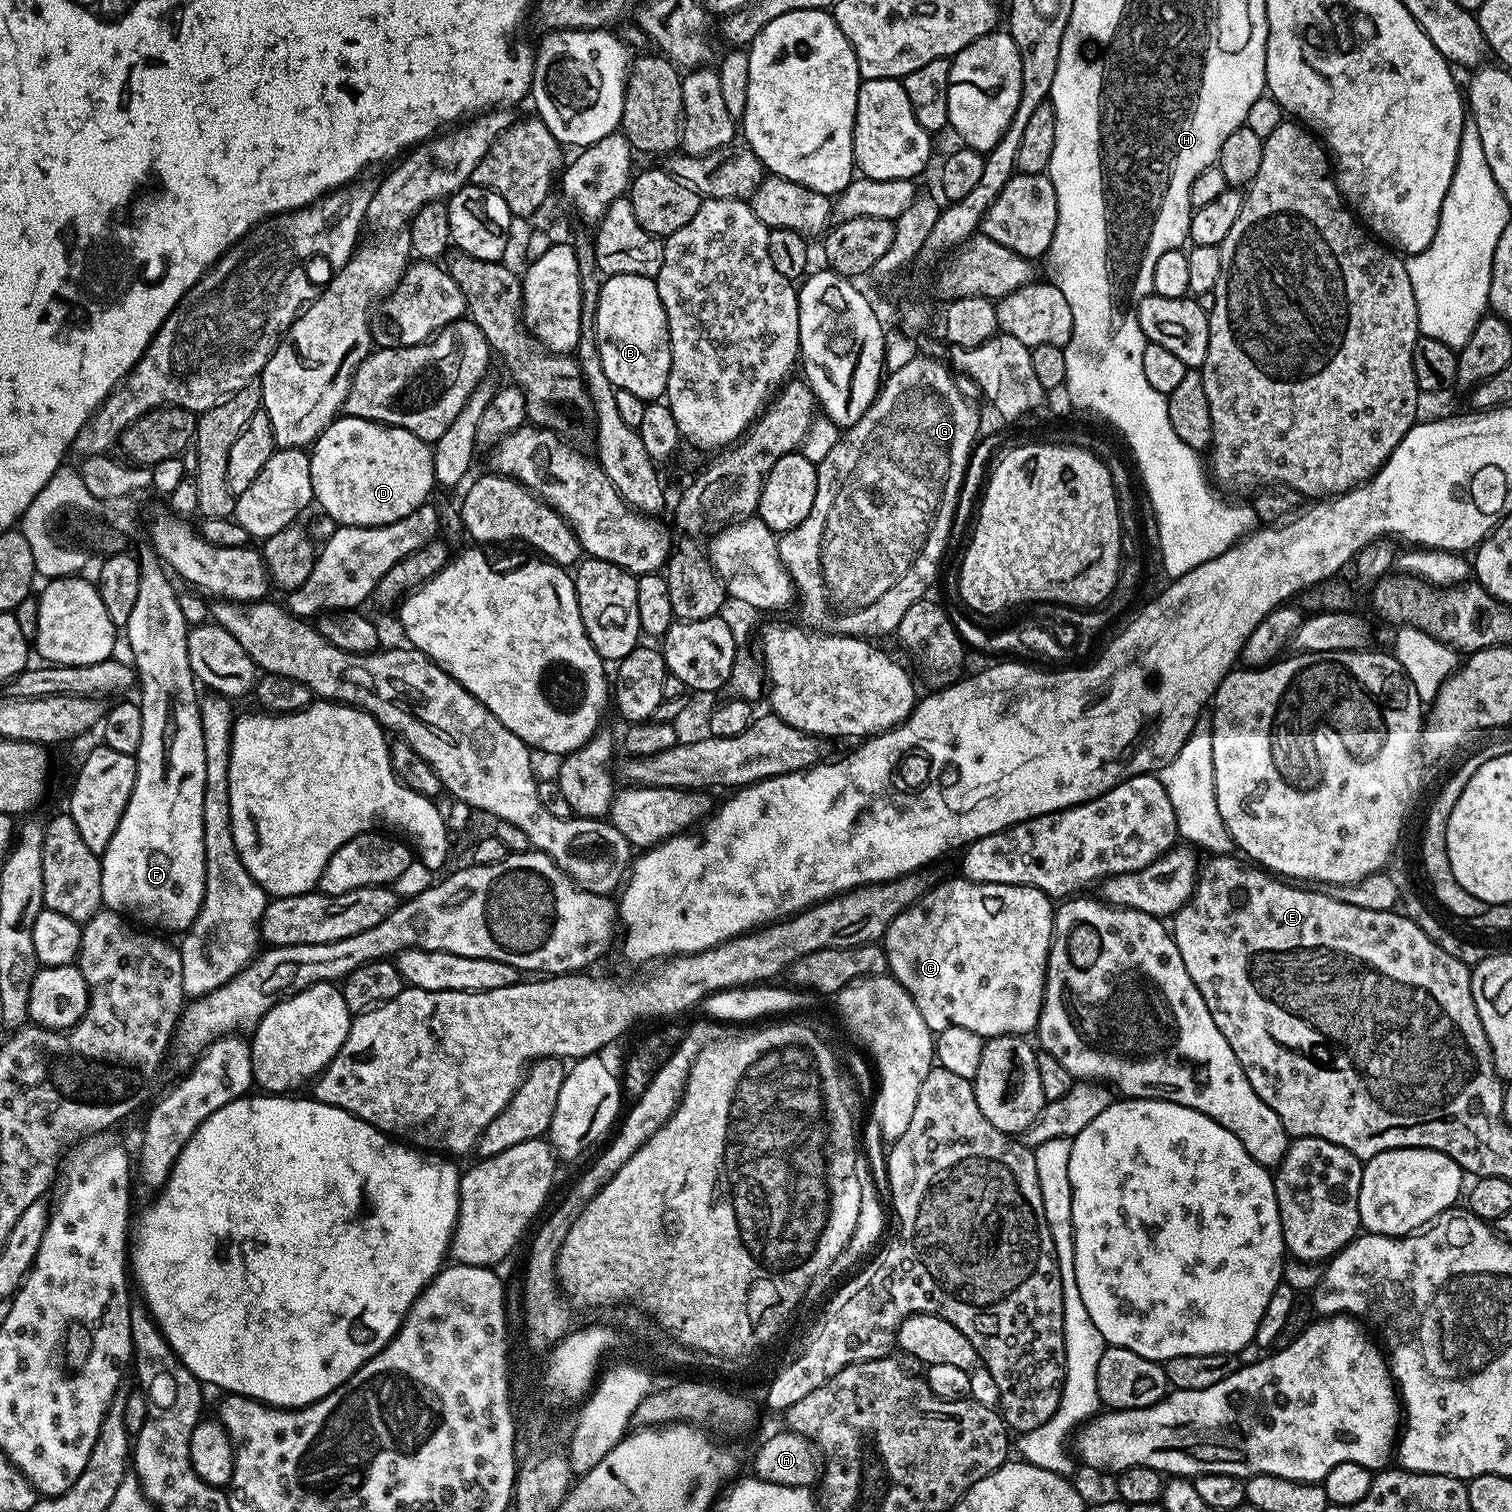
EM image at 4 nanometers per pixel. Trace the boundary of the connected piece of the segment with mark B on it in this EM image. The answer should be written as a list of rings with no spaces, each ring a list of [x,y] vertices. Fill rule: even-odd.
[[[618,274],[607,277],[601,283],[596,307],[596,345],[598,358],[602,358],[602,370],[606,370],[606,378],[610,378],[613,388],[630,390],[630,394],[638,394],[638,398],[646,402],[659,401],[667,393],[672,365],[670,334],[666,322],[666,310],[658,298],[653,277]]]

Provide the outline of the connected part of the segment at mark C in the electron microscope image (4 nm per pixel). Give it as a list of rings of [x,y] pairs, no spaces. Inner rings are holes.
[[[955,878],[940,884],[937,888],[929,887],[916,903],[910,905],[894,922],[890,922],[888,931],[882,937],[882,947],[888,956],[888,972],[900,985],[908,991],[910,998],[918,1006],[918,1014],[922,1014],[926,1026],[930,1026],[933,1034],[942,1030],[950,1030],[954,1026],[962,1026],[962,1030],[974,1030],[974,1034],[991,1038],[993,1036],[1022,1036],[1035,1033],[1042,1006],[1044,1005],[1044,983],[1048,969],[1048,952],[1052,948],[1054,935],[1054,900],[1042,890],[1031,886],[1010,886],[1009,884],[976,884],[972,880]]]

